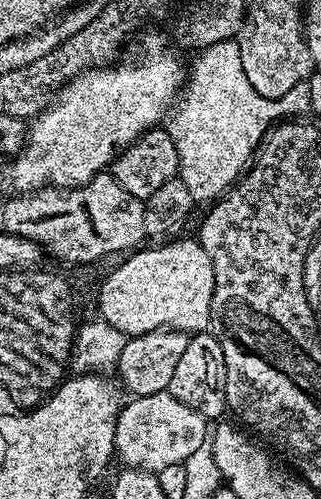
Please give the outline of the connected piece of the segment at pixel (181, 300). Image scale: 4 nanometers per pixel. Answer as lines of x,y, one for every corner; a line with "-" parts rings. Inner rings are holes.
179,238
170,241
169,244
146,246
141,250
131,251
97,291
97,315
112,326
116,326
116,330
120,330
127,338
163,330
187,334
205,332
210,326
212,294
214,293
212,262
206,251
202,249
201,243
194,238

